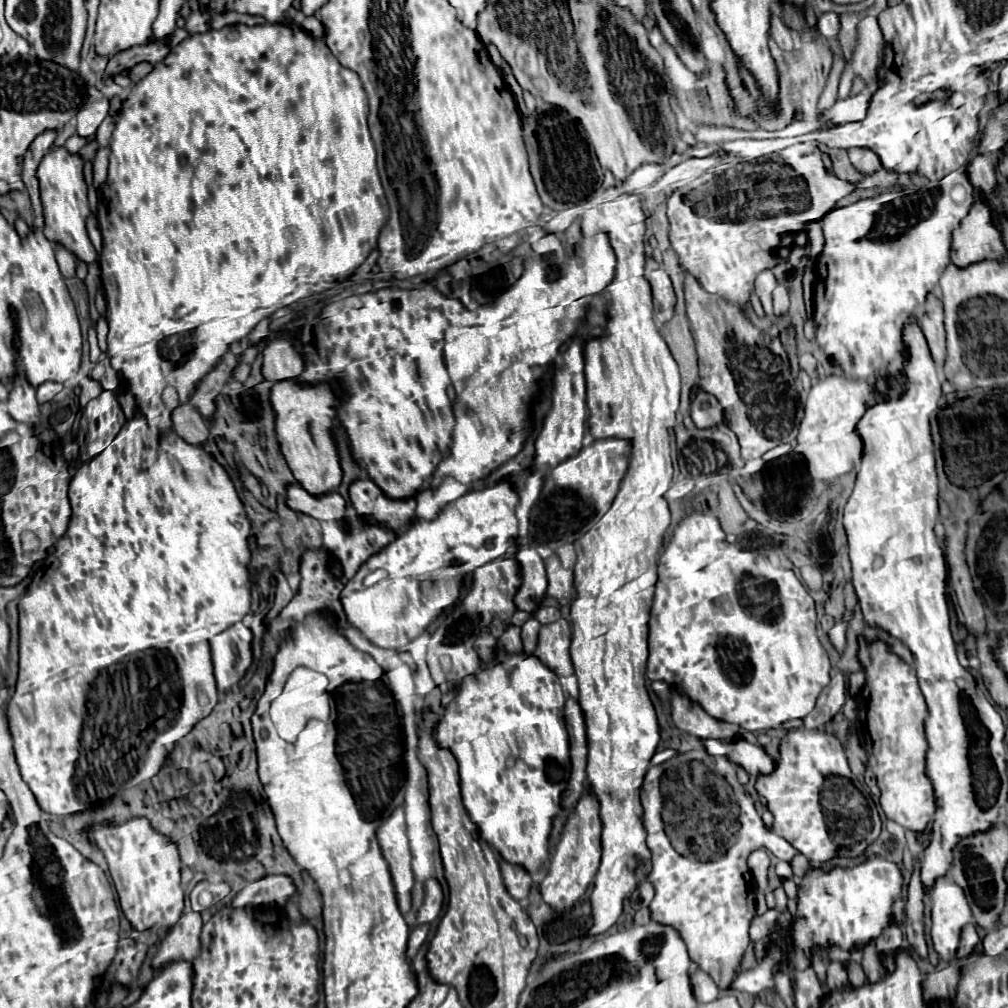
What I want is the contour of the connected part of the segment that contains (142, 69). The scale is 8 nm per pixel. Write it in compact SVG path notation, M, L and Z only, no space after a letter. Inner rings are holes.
M141 62L141 64L135 64L131 70L129 70L129 78L133 80L133 82L139 82L141 78L145 78L145 74L149 74L149 70L151 70L153 66L149 64L149 62Z

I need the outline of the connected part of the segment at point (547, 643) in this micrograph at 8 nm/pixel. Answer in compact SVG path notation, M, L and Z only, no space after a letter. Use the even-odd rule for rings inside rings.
M559 618L557 622L541 626L535 654L557 676L569 676L573 674L569 646L571 646L571 624L565 618Z

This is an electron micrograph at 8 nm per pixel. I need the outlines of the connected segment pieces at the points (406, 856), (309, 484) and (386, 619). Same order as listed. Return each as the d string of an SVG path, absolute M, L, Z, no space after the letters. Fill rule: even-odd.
M403 808L393 810L391 816L377 828L377 840L381 846L383 858L389 864L399 912L405 916L411 910L413 874L411 874L411 852L409 852L409 838L407 838Z
M281 380L281 382L275 382L271 390L271 402L273 402L273 408L277 410L279 446L297 484L317 498L337 490L341 484L343 472L337 460L335 440L331 436L331 422L333 422L335 406L339 404L339 398L331 390L331 384L305 386L295 380Z
M499 480L485 490L471 490L449 502L439 510L435 520L413 522L413 526L385 546L385 550L373 554L343 588L341 602L349 622L361 630L369 642L381 648L399 650L409 644L459 598L463 572L473 572L477 566L503 556L507 548L515 544L519 526L515 516L517 502L519 496L513 484ZM377 568L387 570L387 578L365 586L365 576Z

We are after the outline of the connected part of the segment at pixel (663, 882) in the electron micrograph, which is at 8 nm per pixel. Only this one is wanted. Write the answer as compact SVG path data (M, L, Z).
M663 764L651 766L641 786L643 826L647 830L647 846L651 850L651 872L647 880L655 888L655 898L649 904L651 920L673 926L687 944L691 962L695 962L701 970L705 970L713 978L717 988L725 990L735 978L741 958L747 946L751 944L749 924L755 916L755 892L753 892L753 878L747 866L747 856L759 848L769 848L771 852L777 852L781 860L791 862L797 850L787 840L775 836L771 830L765 828L761 816L757 814L753 799L746 794L740 803L741 830L737 842L727 850L723 858L701 864L677 854L663 830L663 820L661 820L663 798L659 790L661 774L663 774Z

